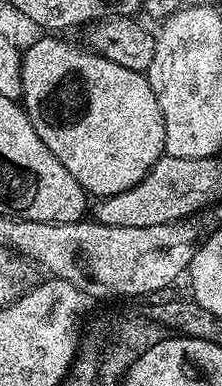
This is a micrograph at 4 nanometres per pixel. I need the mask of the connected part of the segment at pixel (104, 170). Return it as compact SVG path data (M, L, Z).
M40 37L44 38L38 39L29 50L25 49L20 59L22 105L30 124L34 124L34 132L42 136L42 144L62 160L62 168L89 195L101 199L134 188L165 153L162 111L147 77L122 68L122 64L114 64L114 60L103 58L83 45L75 46L64 39L67 37Z

